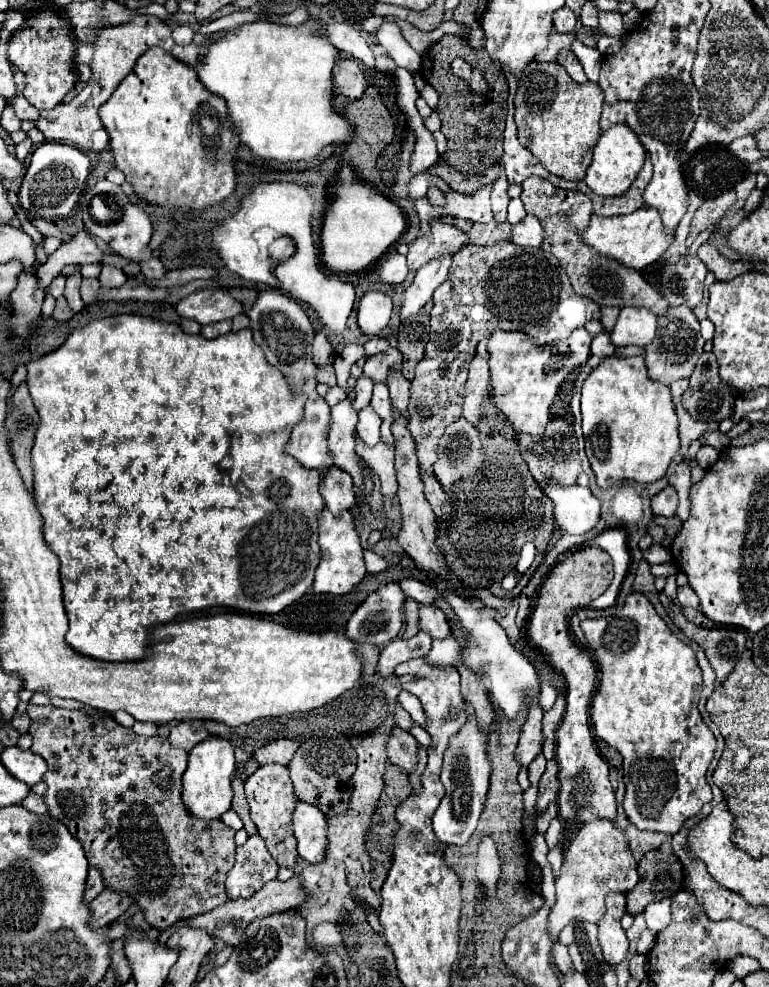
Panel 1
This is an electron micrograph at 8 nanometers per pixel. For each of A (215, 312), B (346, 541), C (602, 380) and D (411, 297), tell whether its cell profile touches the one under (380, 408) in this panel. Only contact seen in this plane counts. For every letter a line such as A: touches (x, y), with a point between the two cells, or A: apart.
A: apart
B: apart
C: apart
D: apart

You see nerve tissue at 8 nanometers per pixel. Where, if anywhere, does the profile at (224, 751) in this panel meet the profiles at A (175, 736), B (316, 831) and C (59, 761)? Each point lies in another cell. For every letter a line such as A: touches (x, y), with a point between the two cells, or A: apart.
A: touches (199, 742)
B: apart
C: touches (183, 800)

